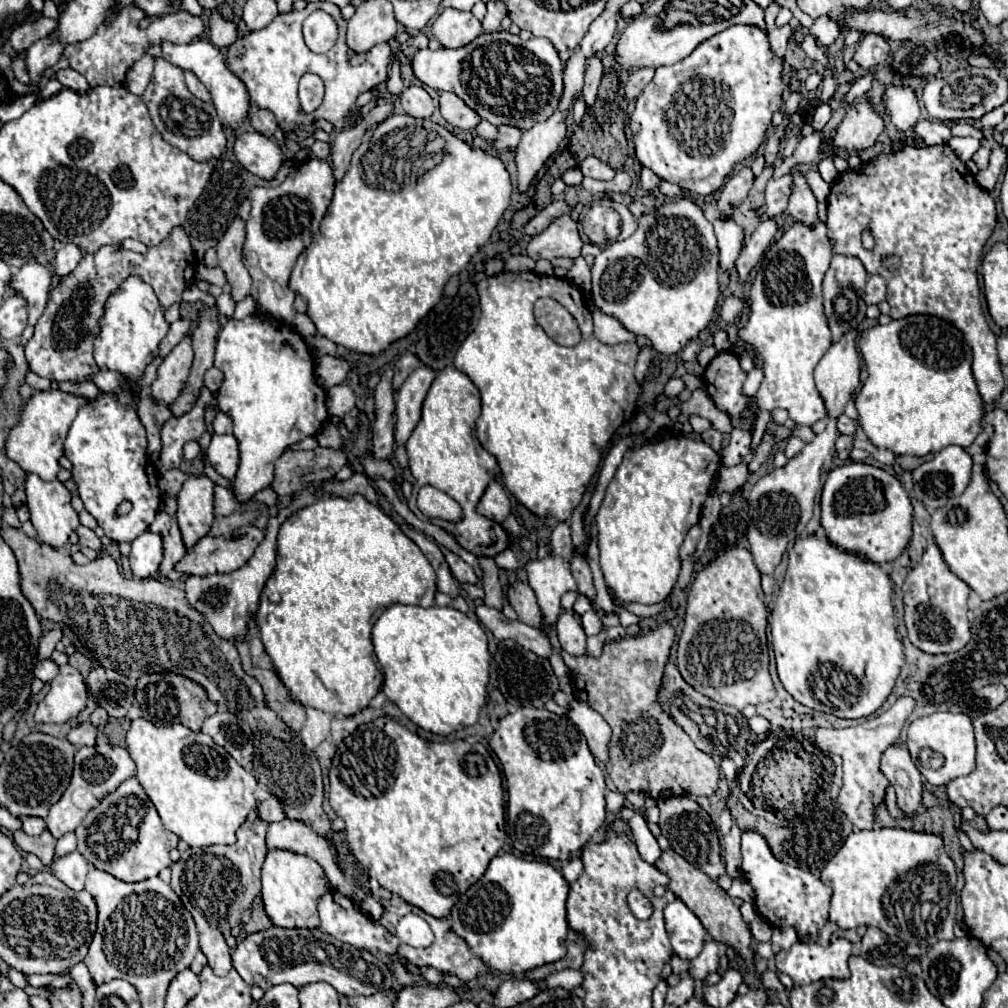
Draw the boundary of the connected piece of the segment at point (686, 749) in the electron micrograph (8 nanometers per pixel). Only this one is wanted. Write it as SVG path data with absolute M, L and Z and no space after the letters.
M663 621L649 633L607 641L599 657L587 653L575 657L561 651L563 663L573 677L573 697L585 701L613 729L613 745L609 747L613 765L609 765L607 773L619 793L641 789L653 799L665 799L673 795L709 797L717 791L719 765L705 753L697 753L689 735L671 717L665 717L665 711L655 701L673 639L675 629Z

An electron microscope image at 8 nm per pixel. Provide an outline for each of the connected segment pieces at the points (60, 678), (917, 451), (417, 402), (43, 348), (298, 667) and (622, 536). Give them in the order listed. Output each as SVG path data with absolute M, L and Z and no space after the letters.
M65 665L59 669L59 675L51 681L51 689L45 699L37 705L35 721L37 723L67 723L75 719L87 707L89 691L83 675Z
M909 315L909 317L903 317L903 319L893 319L889 325L875 325L867 331L861 333L861 339L859 339L859 349L861 349L861 355L865 359L865 367L867 367L867 379L857 395L857 413L859 413L859 421L861 421L861 427L863 431L867 433L867 437L871 439L871 443L879 449L889 449L893 451L895 455L927 455L927 453L937 453L941 451L943 447L949 447L949 445L965 445L969 447L975 437L983 431L981 427L981 417L983 417L983 399L977 391L977 383L973 379L973 373L971 373L971 349L965 341L965 347L963 347L963 333L951 325L949 321L943 321L939 317L933 317L933 315Z
M415 369L395 397L395 443L405 445L421 419L423 399L435 379L433 369Z
M175 227L167 239L149 247L147 253L133 253L121 245L103 245L95 253L87 253L77 269L63 277L51 291L49 305L35 325L35 335L25 345L25 357L29 369L39 377L63 383L63 381L91 381L99 371L93 359L93 341L99 335L99 319L105 315L107 299L117 287L131 275L149 283L159 297L163 309L173 303L181 303L181 293L195 277L197 259L189 245L189 237L183 227Z
M329 495L329 497L321 497L313 505L307 505L303 509L295 511L279 527L277 543L279 543L277 545L279 547L277 549L277 567L275 567L275 573L265 583L265 589L261 593L261 609L257 613L257 625L259 625L259 631L261 631L261 641L265 645L265 651L273 659L283 685L289 689L289 693L295 701L303 703L305 707L321 709L329 715L339 715L339 713L341 715L355 715L355 713L363 711L369 705L369 701L379 693L379 689L383 685L383 675L377 667L377 661L373 657L373 645L371 645L371 627L375 623L375 613L379 617L385 607L391 607L395 603L431 607L435 603L435 593L437 593L435 571L433 571L431 563L427 561L427 557L421 553L421 549L399 529L399 525L389 515L385 515L379 505L369 503L361 495L353 495L351 499Z
M669 435L659 441L649 441L637 449L627 449L595 517L601 571L607 587L621 603L653 605L669 597L681 569L679 547L689 529L699 522L707 491L715 481L719 467L719 455L707 443L697 443L683 435Z

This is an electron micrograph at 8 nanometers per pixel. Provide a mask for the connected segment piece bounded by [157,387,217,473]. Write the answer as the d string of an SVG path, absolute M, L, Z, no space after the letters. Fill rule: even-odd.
M201 387L199 397L189 413L181 417L171 417L169 421L163 423L161 427L161 441L163 441L161 467L157 467L161 473L169 469L177 469L183 459L183 445L187 441L199 441L199 437L207 431L207 425L205 425L207 407L217 409L217 399L207 387Z

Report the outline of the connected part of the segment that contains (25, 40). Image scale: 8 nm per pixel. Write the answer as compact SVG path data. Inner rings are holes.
M40 17L36 21L28 22L16 27L11 36L10 42L16 53L28 49L35 41L46 37L57 26L59 17L49 19Z

